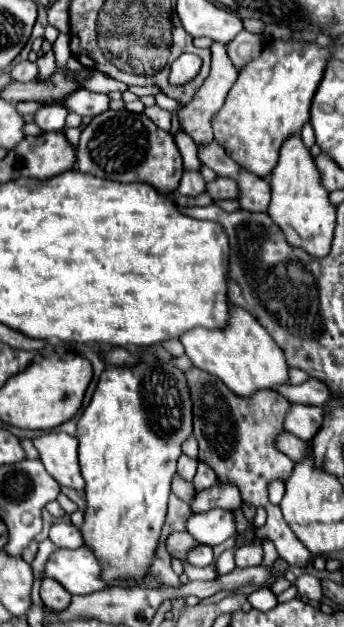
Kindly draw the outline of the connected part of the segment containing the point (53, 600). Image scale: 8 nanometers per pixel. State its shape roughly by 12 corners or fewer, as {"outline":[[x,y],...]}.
{"outline":[[56,579],[42,581],[44,605],[64,611],[72,595]]}

